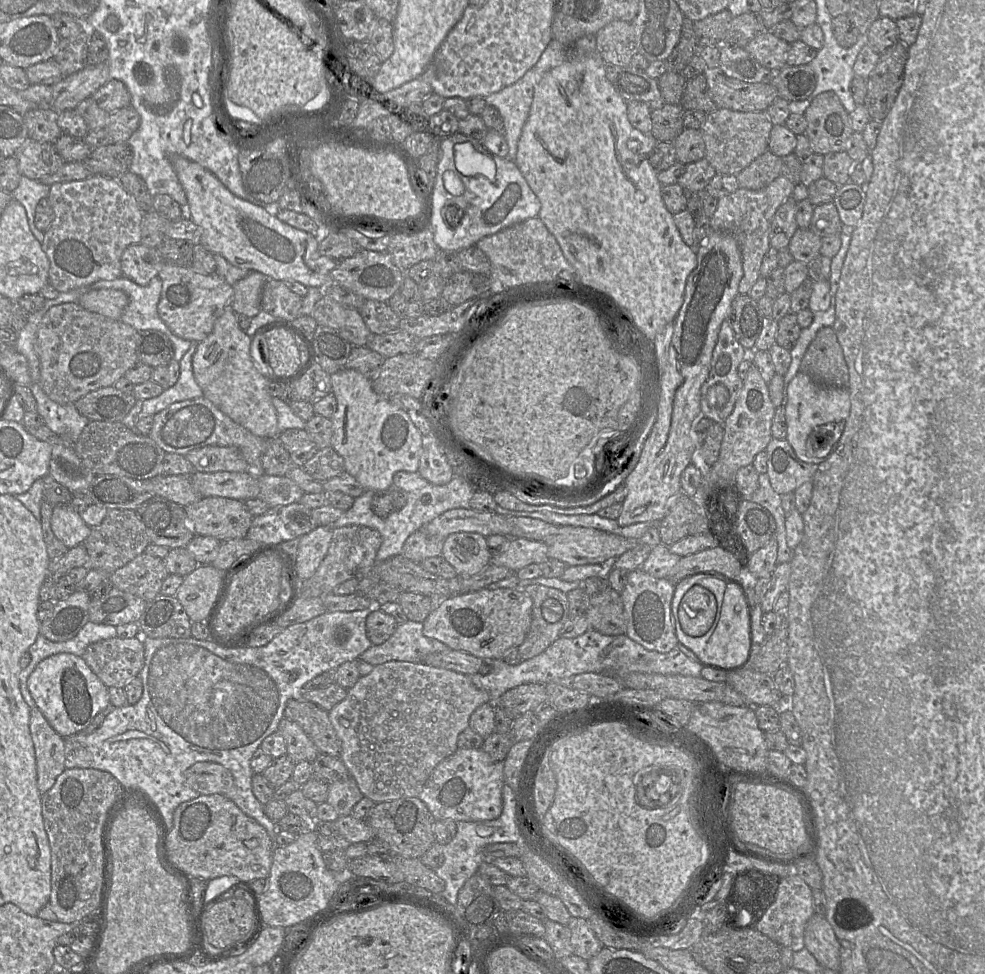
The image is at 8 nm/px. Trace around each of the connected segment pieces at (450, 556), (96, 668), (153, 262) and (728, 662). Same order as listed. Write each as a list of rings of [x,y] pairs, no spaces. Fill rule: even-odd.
[[[474,532],[452,533],[444,540],[442,556],[458,576],[477,574],[489,565],[492,558],[486,538]]]
[[[142,636],[97,641],[86,648],[82,658],[106,687],[124,688],[144,666]]]
[[[141,243],[127,246],[120,258],[122,275],[140,286],[147,286],[157,277],[164,262],[156,247]]]
[[[726,580],[727,587],[720,614],[718,626],[706,646],[707,655],[717,654],[705,658],[705,665],[720,668],[734,667],[748,662],[751,651],[751,620],[746,597],[742,587],[734,580]]]

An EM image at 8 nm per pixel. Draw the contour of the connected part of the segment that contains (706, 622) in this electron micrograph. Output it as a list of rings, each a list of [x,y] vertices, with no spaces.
[[[695,585],[684,595],[678,618],[682,630],[691,637],[705,635],[712,626],[717,612],[717,601],[708,589]]]

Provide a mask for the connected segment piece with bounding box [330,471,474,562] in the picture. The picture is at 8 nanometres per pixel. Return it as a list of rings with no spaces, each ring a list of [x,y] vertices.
[[[398,471],[393,476],[393,485],[405,493],[406,504],[402,508],[392,511],[386,517],[380,517],[371,508],[372,499],[376,492],[365,490],[362,495],[354,498],[351,508],[330,525],[332,531],[334,528],[348,525],[361,525],[377,530],[382,537],[381,545],[376,554],[377,562],[400,555],[405,541],[413,532],[445,511],[454,508],[470,508],[470,500],[474,494],[472,486],[461,476],[454,476],[447,484],[435,485],[424,479],[418,471]]]

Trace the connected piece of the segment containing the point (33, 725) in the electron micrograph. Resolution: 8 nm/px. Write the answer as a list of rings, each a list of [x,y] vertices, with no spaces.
[[[38,707],[30,711],[30,733],[35,748],[37,787],[41,795],[49,791],[65,768],[65,741],[48,723]]]

